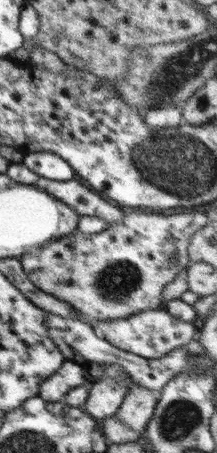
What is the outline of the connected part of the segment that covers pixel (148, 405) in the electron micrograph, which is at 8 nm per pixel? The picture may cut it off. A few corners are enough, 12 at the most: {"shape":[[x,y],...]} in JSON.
{"shape":[[133,384],[114,416],[141,435],[157,392]]}

